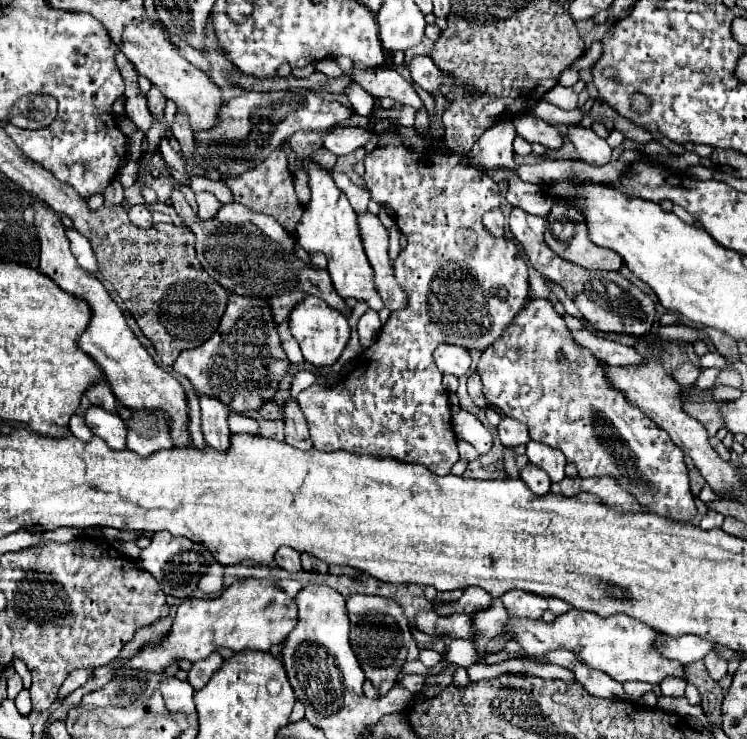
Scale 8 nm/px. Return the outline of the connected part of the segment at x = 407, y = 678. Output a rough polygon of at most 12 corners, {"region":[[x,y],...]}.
{"region":[[401,674],[397,684],[413,692],[421,692],[423,680],[415,674]]}

